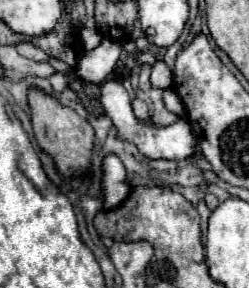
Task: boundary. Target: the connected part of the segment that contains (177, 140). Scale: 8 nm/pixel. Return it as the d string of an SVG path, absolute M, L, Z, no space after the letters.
M106 80L102 84L102 96L100 96L100 102L106 110L106 116L112 120L116 132L118 132L118 138L120 140L128 140L132 144L136 144L140 148L142 154L146 154L148 158L166 158L166 160L188 160L196 154L196 148L194 148L194 138L192 138L192 130L188 126L188 120L186 118L178 118L174 124L170 126L148 126L148 124L142 124L134 112L132 112L132 96L126 92L126 88L122 86L120 80Z

